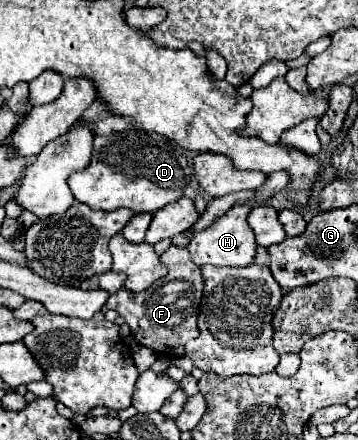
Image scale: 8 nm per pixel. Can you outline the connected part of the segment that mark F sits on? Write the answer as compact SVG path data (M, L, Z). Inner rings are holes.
M169 247L167 253L161 255L163 265L167 267L167 277L155 281L149 289L141 293L133 293L129 289L121 289L109 297L107 309L117 311L125 317L131 327L133 337L143 345L161 355L173 355L181 351L189 339L197 337L197 313L203 297L203 277L199 267L189 257L187 249Z

